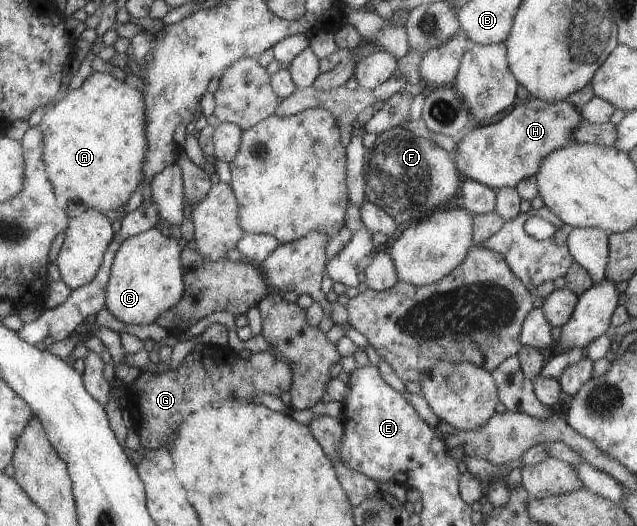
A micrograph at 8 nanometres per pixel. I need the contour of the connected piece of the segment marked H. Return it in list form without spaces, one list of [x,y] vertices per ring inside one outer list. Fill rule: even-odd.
[[[529,97],[497,123],[473,128],[462,133],[457,139],[454,152],[457,169],[467,179],[478,181],[492,190],[515,188],[526,177],[535,176],[542,161],[554,150],[573,143],[573,133],[583,119],[579,109],[565,101],[550,104]]]

